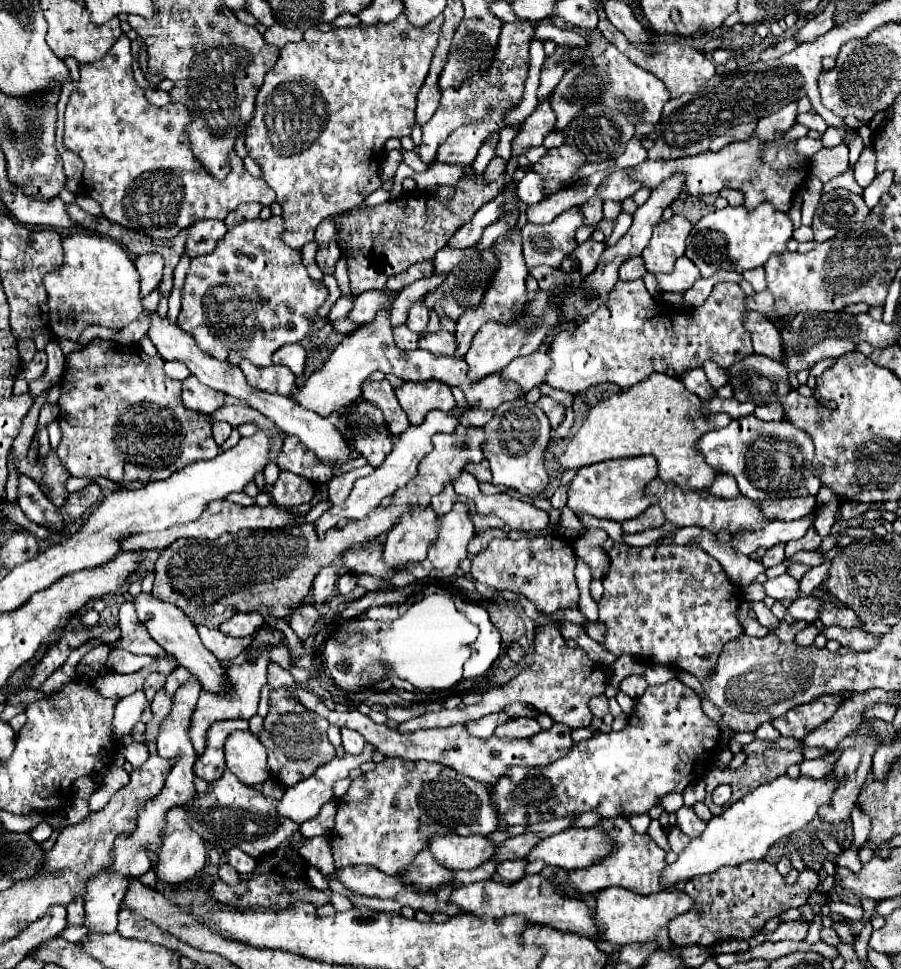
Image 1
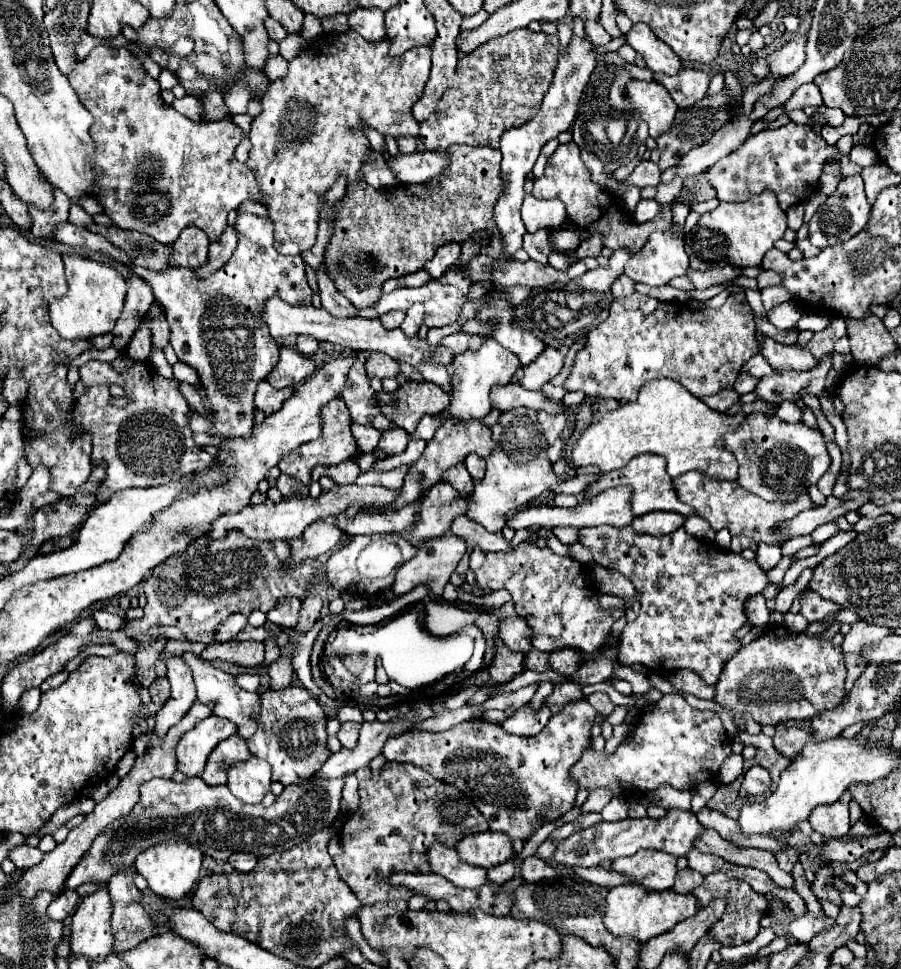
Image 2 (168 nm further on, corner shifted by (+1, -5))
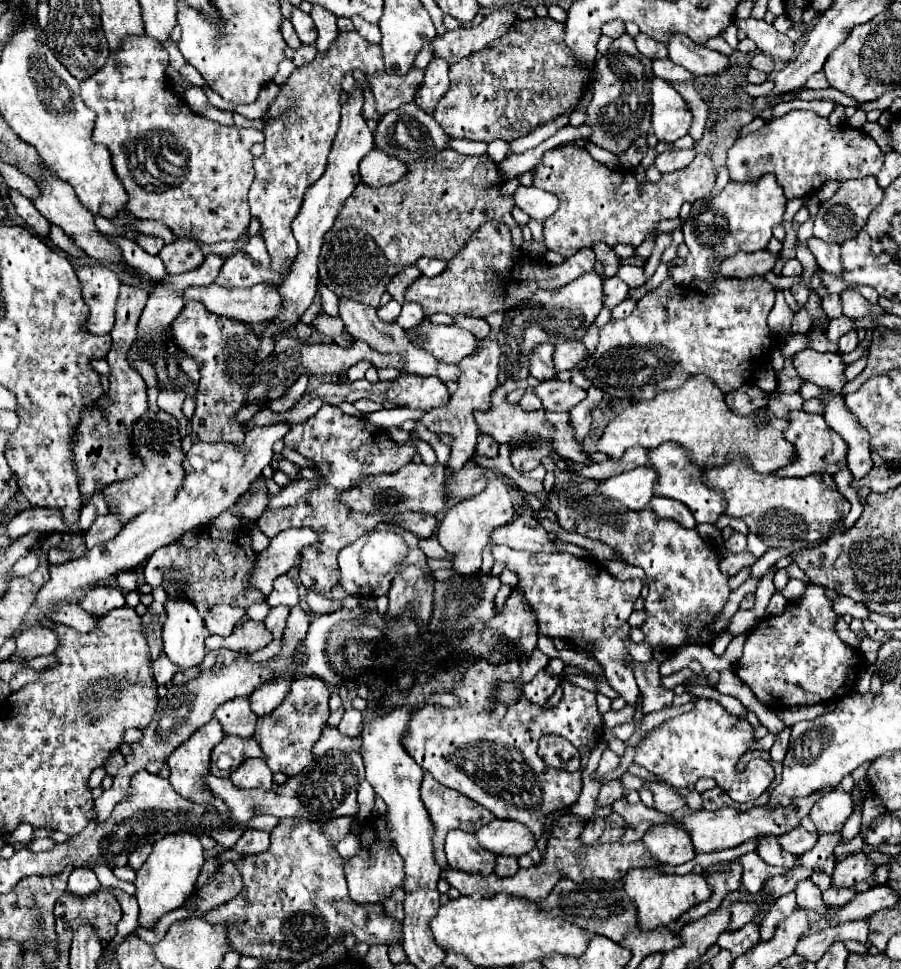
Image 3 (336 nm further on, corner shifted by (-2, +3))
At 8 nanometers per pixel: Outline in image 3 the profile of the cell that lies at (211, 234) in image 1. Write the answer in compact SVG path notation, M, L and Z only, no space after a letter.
M178 236L176 242L164 246L158 254L166 266L168 274L182 274L198 268L204 262L200 244L186 236Z

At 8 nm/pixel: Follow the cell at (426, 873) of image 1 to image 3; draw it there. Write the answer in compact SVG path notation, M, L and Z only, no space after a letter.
M450 830L446 836L446 858L448 866L472 874L488 876L494 872L496 856L494 852L486 852L476 840L474 834L462 830Z

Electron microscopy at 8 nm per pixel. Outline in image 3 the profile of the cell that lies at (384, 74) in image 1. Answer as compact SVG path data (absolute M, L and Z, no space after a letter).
M340 32L326 56L316 54L316 60L312 64L296 68L292 72L288 82L280 86L280 94L274 104L264 114L264 154L260 158L254 158L256 178L250 188L248 200L252 216L258 218L262 226L260 234L272 258L274 272L286 274L284 268L290 268L296 256L296 240L292 236L290 224L300 210L306 188L312 186L326 170L328 152L340 124L340 84L344 74L362 70L368 76L380 116L414 100L424 72L412 68L406 76L390 76L382 72L382 64L382 50L378 44L362 40L358 32Z

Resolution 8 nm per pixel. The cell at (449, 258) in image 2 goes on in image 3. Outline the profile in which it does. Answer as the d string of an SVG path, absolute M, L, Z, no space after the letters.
M420 258L416 262L416 268L424 274L424 276L436 276L446 268L446 262L442 260L430 260L430 258Z

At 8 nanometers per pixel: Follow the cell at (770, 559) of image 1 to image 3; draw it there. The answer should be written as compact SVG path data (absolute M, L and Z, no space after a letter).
M748 532L748 550L750 550L756 558L760 558L760 556L764 556L764 552L766 552L768 548L766 548L766 544L762 544L762 540L758 540L758 536L754 536L752 532Z

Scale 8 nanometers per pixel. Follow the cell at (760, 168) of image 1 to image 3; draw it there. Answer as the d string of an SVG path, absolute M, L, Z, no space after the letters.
M790 110L788 114L772 120L760 130L738 138L728 150L728 170L730 180L752 182L760 176L772 172L778 184L784 188L788 200L804 198L812 190L820 190L826 180L850 180L876 176L884 164L884 152L878 144L864 134L864 130L852 128L850 124L832 126L828 118L818 116L808 110Z

